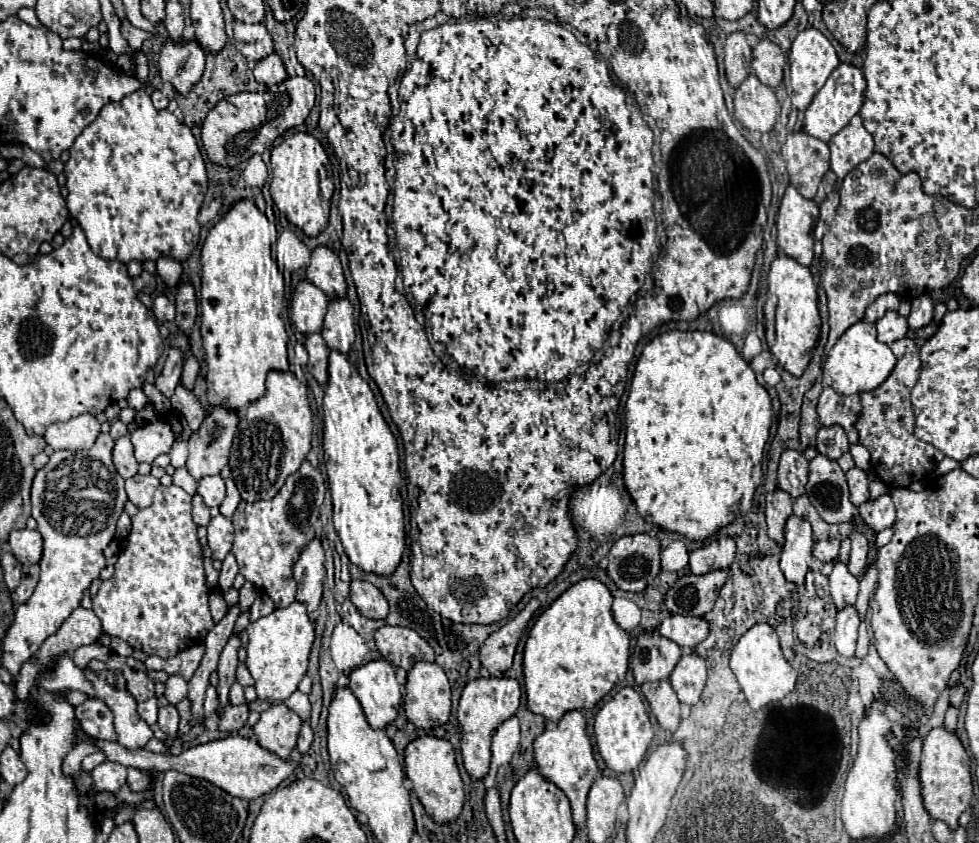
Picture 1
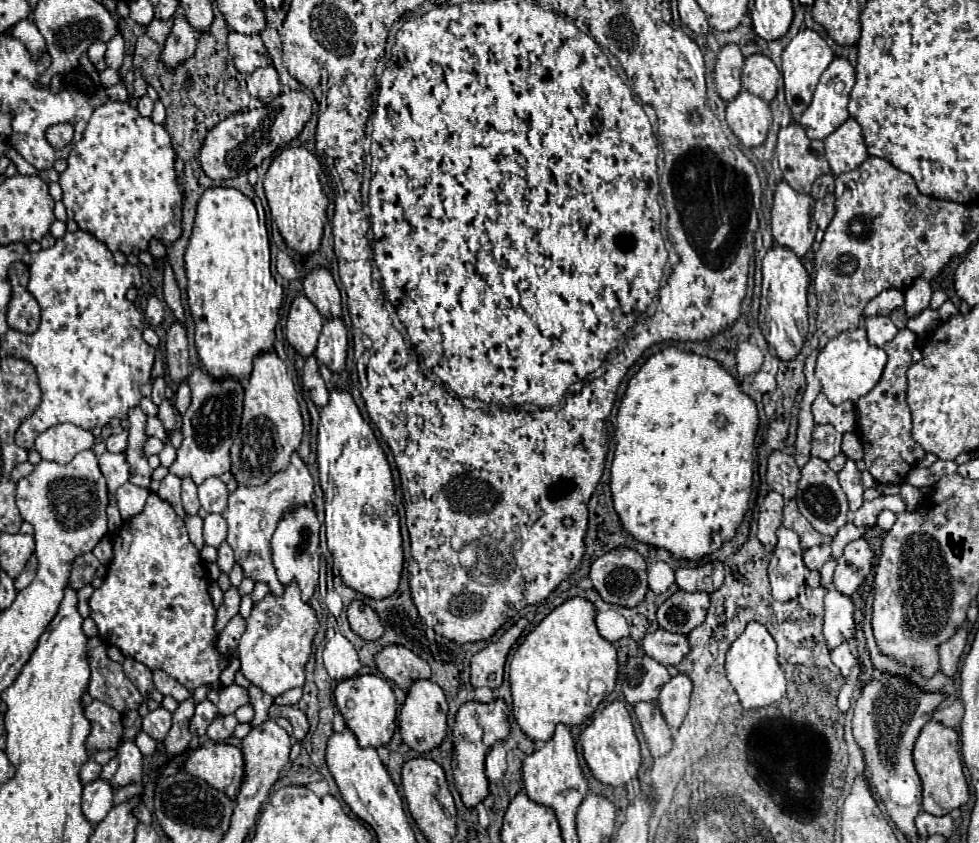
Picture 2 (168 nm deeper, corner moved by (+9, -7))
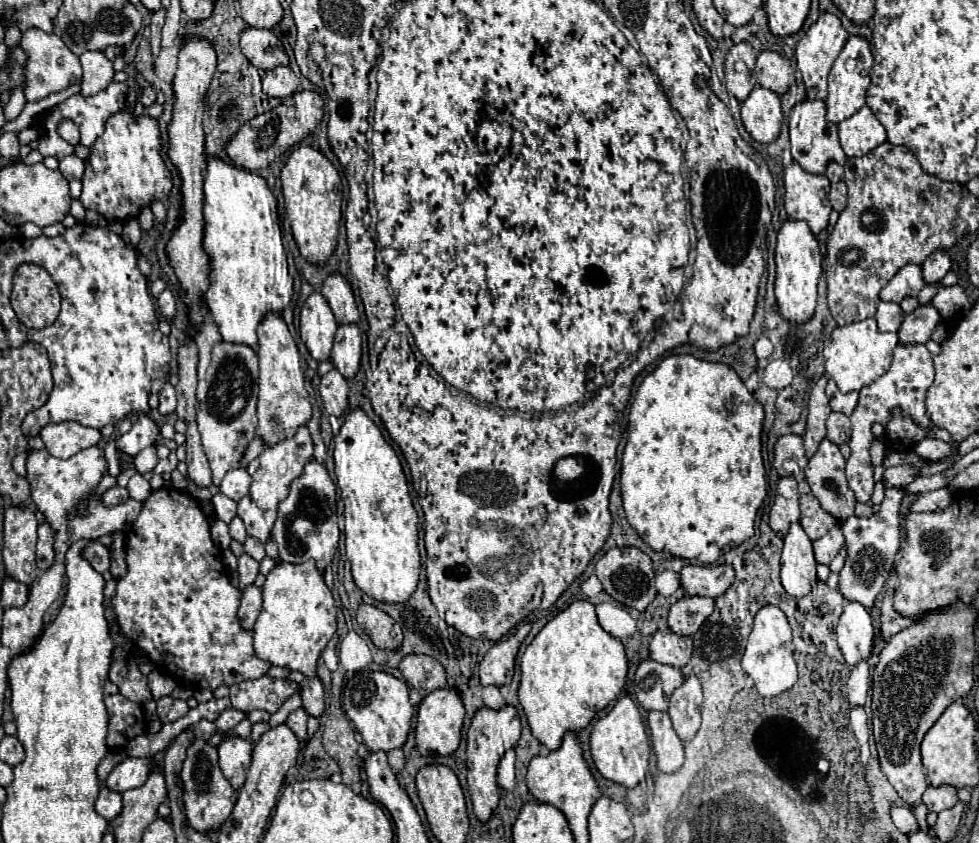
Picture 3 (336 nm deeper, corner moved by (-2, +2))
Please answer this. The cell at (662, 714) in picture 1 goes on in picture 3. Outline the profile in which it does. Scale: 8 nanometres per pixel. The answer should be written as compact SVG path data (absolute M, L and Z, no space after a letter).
M650 711L648 725L650 725L650 733L652 733L652 747L654 747L654 753L658 759L658 769L664 773L676 771L684 763L684 745L682 745L680 737L676 735L676 731L672 729L672 721L670 721L668 713L666 711Z

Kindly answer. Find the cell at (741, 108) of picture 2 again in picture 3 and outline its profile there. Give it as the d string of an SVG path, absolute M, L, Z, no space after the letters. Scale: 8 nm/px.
M756 85L742 103L742 122L746 131L758 143L772 143L782 125L780 99L774 91Z

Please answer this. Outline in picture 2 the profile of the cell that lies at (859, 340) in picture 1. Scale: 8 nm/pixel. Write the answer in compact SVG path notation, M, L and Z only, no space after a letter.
M855 328L855 330L841 332L837 338L829 340L825 348L821 348L821 352L817 356L815 376L819 378L819 382L823 386L823 394L829 398L831 404L841 404L845 400L857 402L879 382L885 362L887 362L885 350L871 346L867 342L865 330Z

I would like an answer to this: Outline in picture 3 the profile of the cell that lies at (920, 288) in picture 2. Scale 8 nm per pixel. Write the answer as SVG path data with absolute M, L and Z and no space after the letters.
M938 249L936 253L932 253L932 257L928 257L928 261L924 261L922 265L922 275L924 275L924 283L926 285L936 285L944 279L944 275L950 271L950 257L946 251Z

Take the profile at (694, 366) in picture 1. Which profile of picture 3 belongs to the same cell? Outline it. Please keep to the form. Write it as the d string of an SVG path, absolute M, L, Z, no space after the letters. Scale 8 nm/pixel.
M670 355L666 357L644 381L640 383L636 397L630 407L630 417L628 417L628 441L622 453L622 469L620 469L620 489L622 489L622 503L626 511L628 523L638 531L638 535L654 549L654 551L668 551L674 557L682 559L696 559L702 565L714 563L720 553L726 549L726 545L742 543L754 535L754 519L756 513L766 497L766 473L764 473L764 462L762 453L762 429L764 425L764 409L762 405L754 399L754 395L746 389L744 381L738 377L738 373L718 361L706 361L698 359L694 355Z

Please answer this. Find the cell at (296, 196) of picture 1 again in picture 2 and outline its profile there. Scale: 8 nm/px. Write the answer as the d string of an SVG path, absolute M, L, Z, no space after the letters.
M303 146L283 148L273 158L267 170L265 196L271 208L271 216L275 216L275 224L287 248L303 256L317 252L323 238L323 226L327 222L327 206L329 206L329 200L319 180L319 160Z

